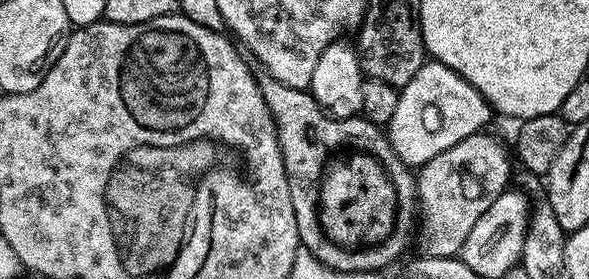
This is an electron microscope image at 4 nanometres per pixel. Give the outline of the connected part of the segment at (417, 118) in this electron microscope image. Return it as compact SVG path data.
M431 59L399 90L397 111L393 111L393 119L385 126L385 132L402 161L421 167L433 159L433 155L441 155L441 151L449 151L449 147L461 143L461 139L480 132L491 117L493 110L488 101L464 77Z

